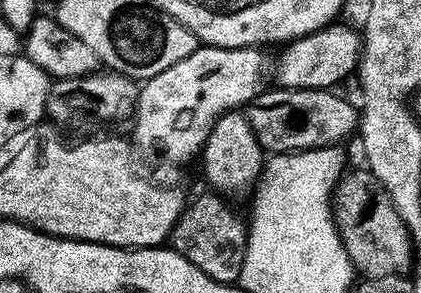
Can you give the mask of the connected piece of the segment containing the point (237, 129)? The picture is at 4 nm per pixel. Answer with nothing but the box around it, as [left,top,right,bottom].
[201,111,264,199]

